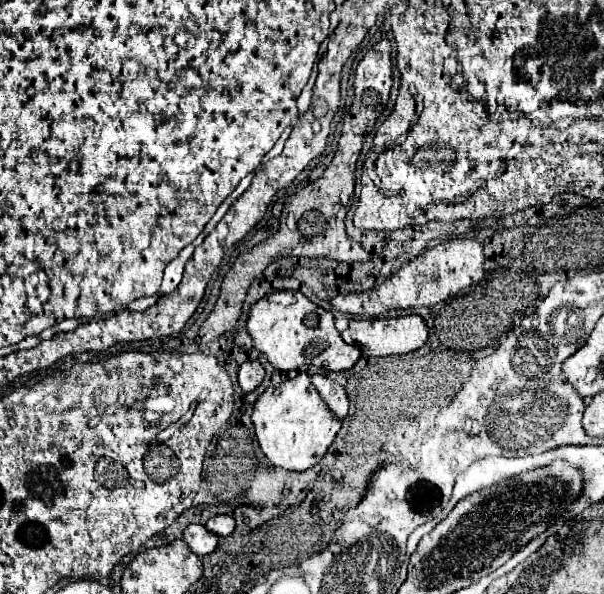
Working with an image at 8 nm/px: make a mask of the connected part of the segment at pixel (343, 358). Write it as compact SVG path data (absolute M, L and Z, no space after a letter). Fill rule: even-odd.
M294 292L298 302L294 306L280 306L268 298L258 300L248 318L248 332L252 336L254 348L266 354L268 362L278 370L296 370L300 366L326 366L326 370L342 372L350 370L362 356L360 348L350 346L342 340L340 332L334 326L334 316L330 310L324 310L312 304L304 294Z

